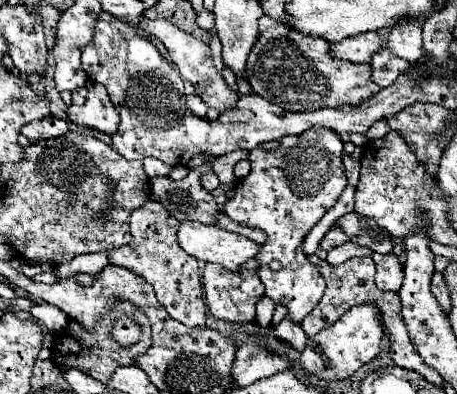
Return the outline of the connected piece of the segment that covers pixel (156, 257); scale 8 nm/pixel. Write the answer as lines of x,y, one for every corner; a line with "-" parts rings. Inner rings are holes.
149,199
143,207
135,209
129,217
129,225
133,229
133,241
131,251
109,251
109,263
125,267
129,271
135,271
137,275
145,277
159,299
163,303
165,311
181,321
187,327
203,327
205,323
205,305
201,299
201,283
199,283
199,261
191,255
187,255
175,237
175,229
179,221
175,221
167,209
155,201

